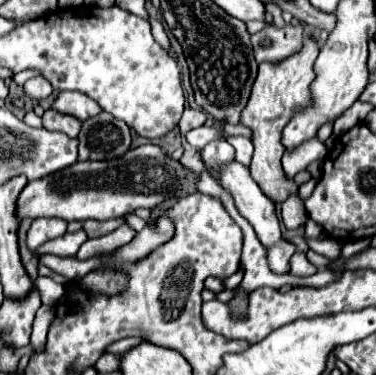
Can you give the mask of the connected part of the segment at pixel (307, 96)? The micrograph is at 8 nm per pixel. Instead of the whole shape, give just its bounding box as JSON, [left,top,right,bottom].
[240,38,318,204]

